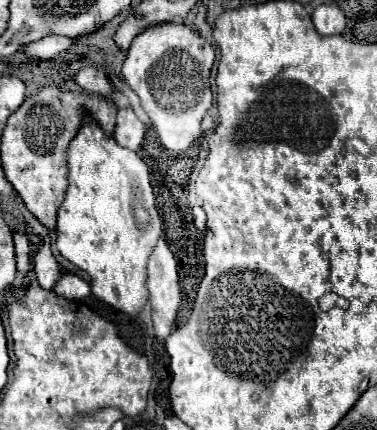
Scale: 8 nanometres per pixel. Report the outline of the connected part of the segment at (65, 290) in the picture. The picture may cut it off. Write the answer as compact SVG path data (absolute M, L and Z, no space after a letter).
M62 274L60 280L54 284L54 292L66 300L84 300L92 294L92 288L86 280L76 274Z

